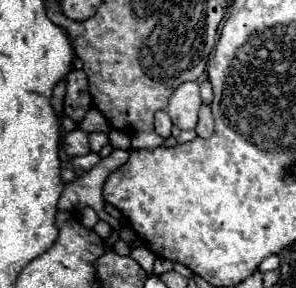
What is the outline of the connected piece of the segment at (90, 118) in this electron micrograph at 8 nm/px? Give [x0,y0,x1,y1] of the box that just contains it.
[77,108,111,132]

